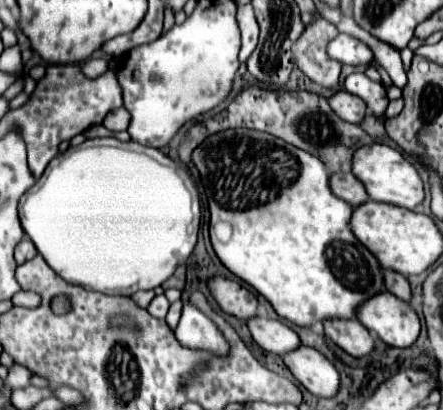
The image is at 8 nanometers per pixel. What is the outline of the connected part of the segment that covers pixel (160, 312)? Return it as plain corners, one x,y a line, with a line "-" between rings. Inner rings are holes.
155,295
153,301
151,301
149,307
147,307
147,311
149,311
153,317
157,317
157,319
165,319
167,309
169,309
169,301
167,301
165,295

